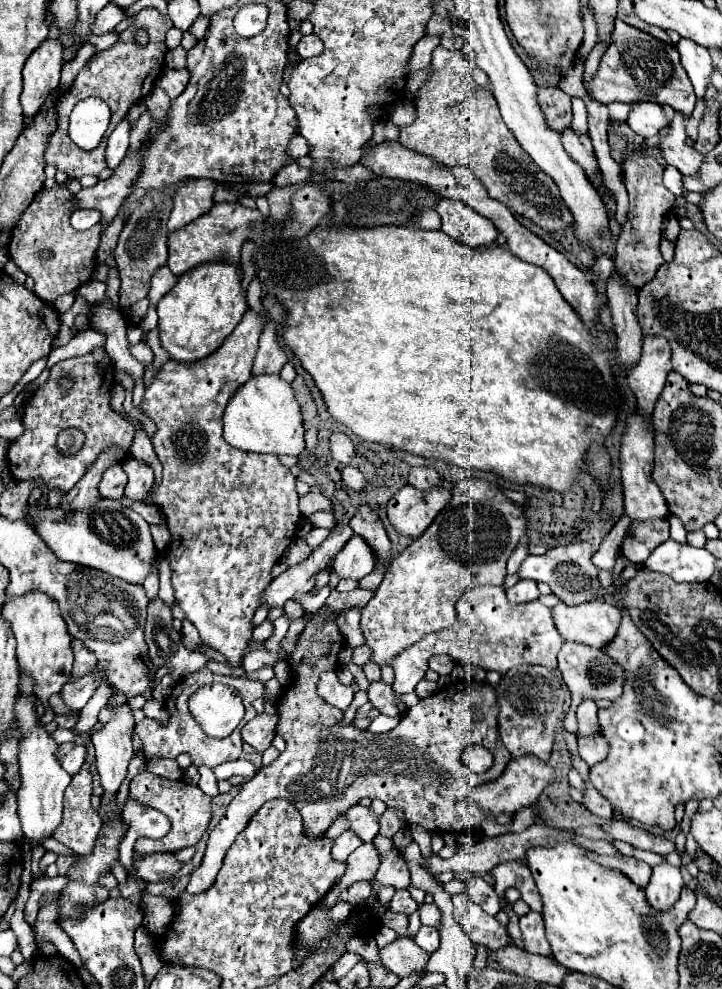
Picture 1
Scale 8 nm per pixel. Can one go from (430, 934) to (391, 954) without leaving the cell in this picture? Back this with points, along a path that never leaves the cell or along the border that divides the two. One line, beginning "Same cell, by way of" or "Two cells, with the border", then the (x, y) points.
Two cells, with the border (414, 938), (414, 941), (416, 941), (416, 943), (422, 949), (424, 949), (424, 951), (427, 951), (430, 954)

